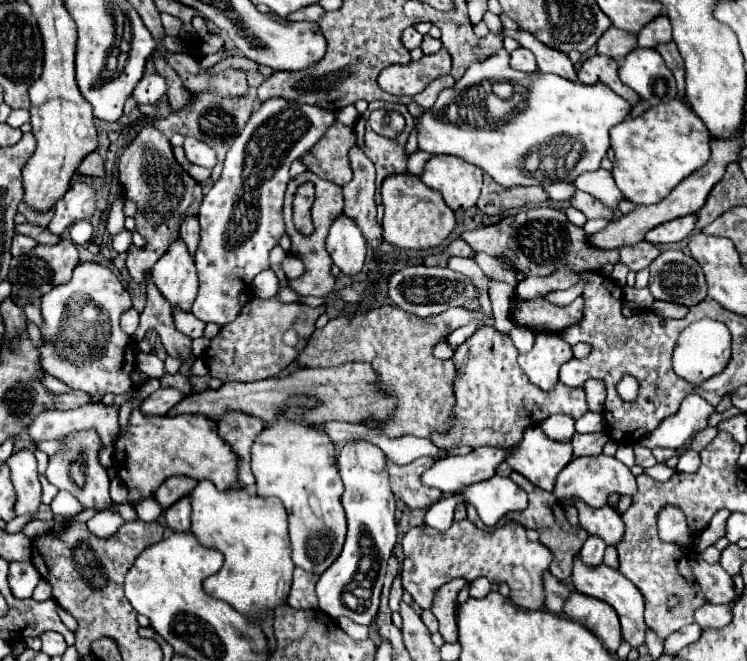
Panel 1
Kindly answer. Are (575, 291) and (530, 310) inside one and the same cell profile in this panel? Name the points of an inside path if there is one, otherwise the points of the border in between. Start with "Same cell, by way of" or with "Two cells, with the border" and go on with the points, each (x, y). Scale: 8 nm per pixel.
Two cells, with the border (544, 297), (550, 303), (558, 305), (558, 307), (566, 307), (573, 303), (577, 297), (582, 296)

